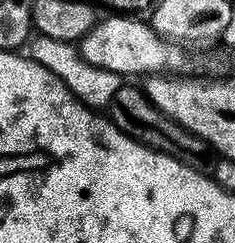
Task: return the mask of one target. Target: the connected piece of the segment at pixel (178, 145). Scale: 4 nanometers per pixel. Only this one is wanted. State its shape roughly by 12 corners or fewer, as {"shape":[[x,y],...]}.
{"shape":[[124,83],[109,119],[126,137],[210,174],[217,154],[142,88]]}

